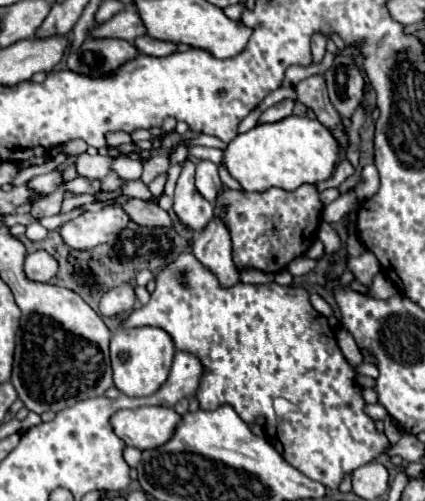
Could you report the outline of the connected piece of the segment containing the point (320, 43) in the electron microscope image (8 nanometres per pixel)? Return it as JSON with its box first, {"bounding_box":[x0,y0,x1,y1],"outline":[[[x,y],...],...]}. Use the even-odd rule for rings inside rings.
{"bounding_box":[312,35,326,63],"outline":[[[314,35],[312,37],[312,61],[320,63],[326,53],[326,37],[324,35]]]}

